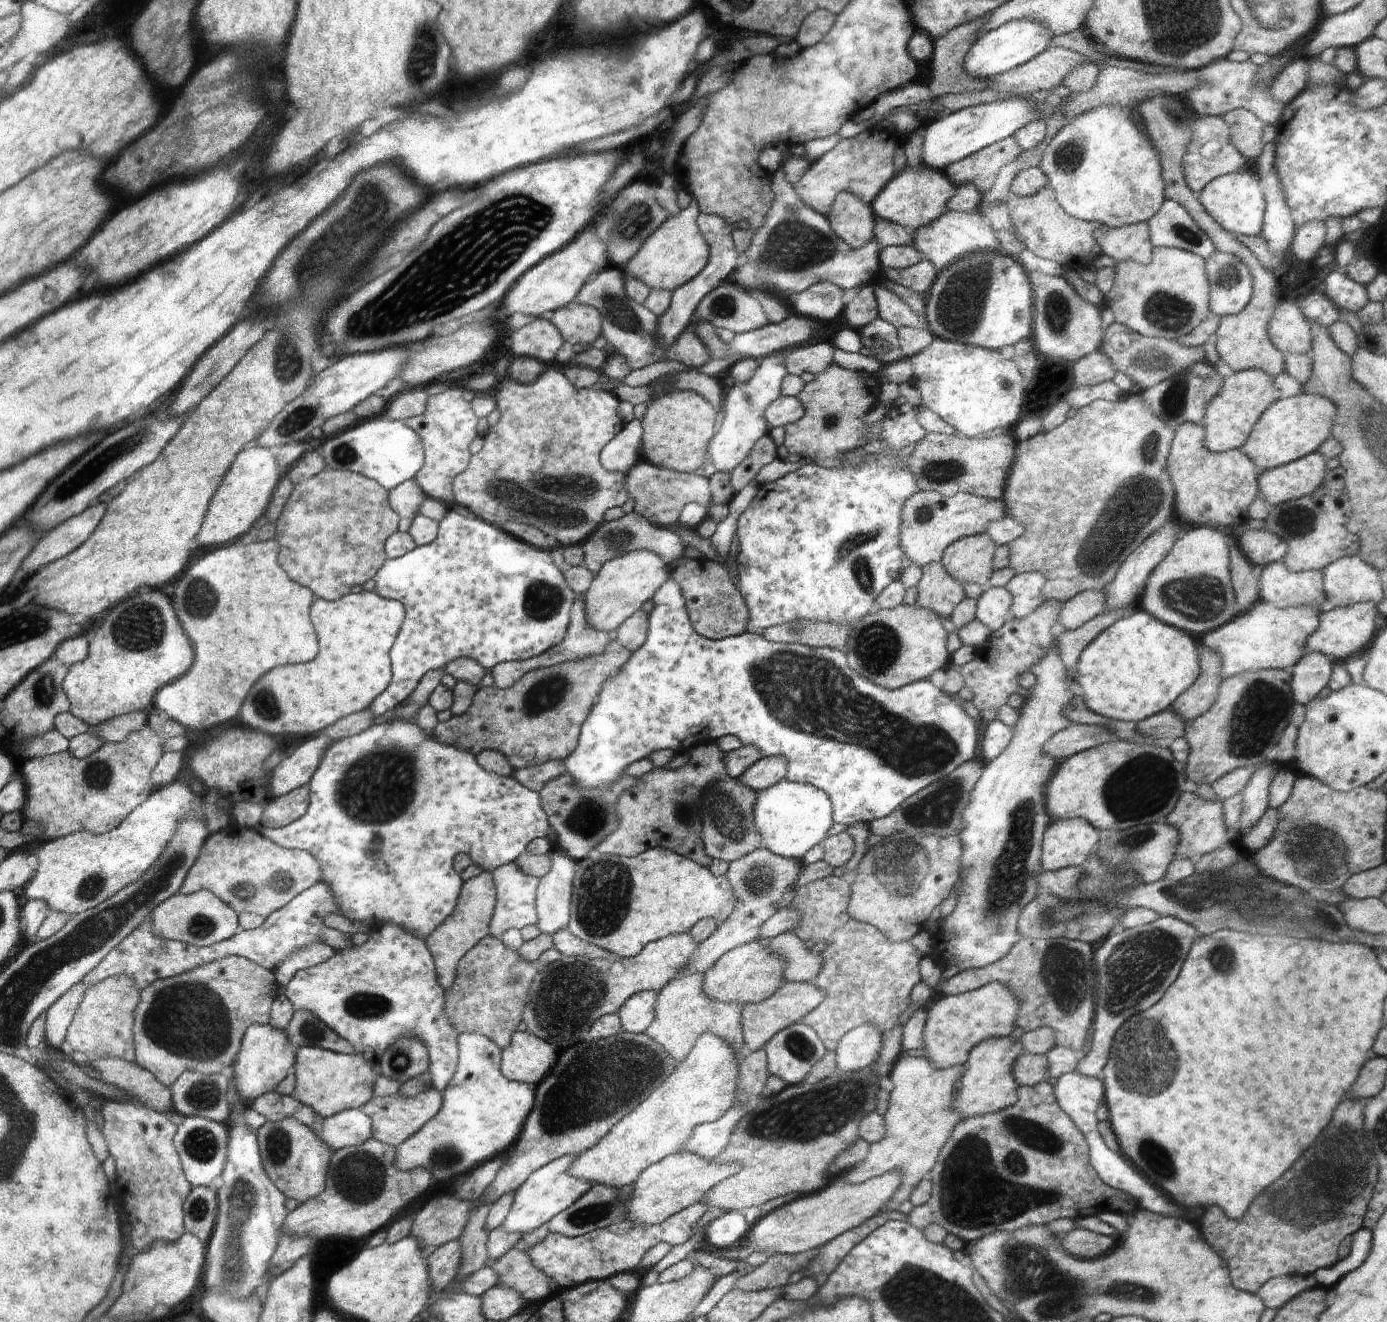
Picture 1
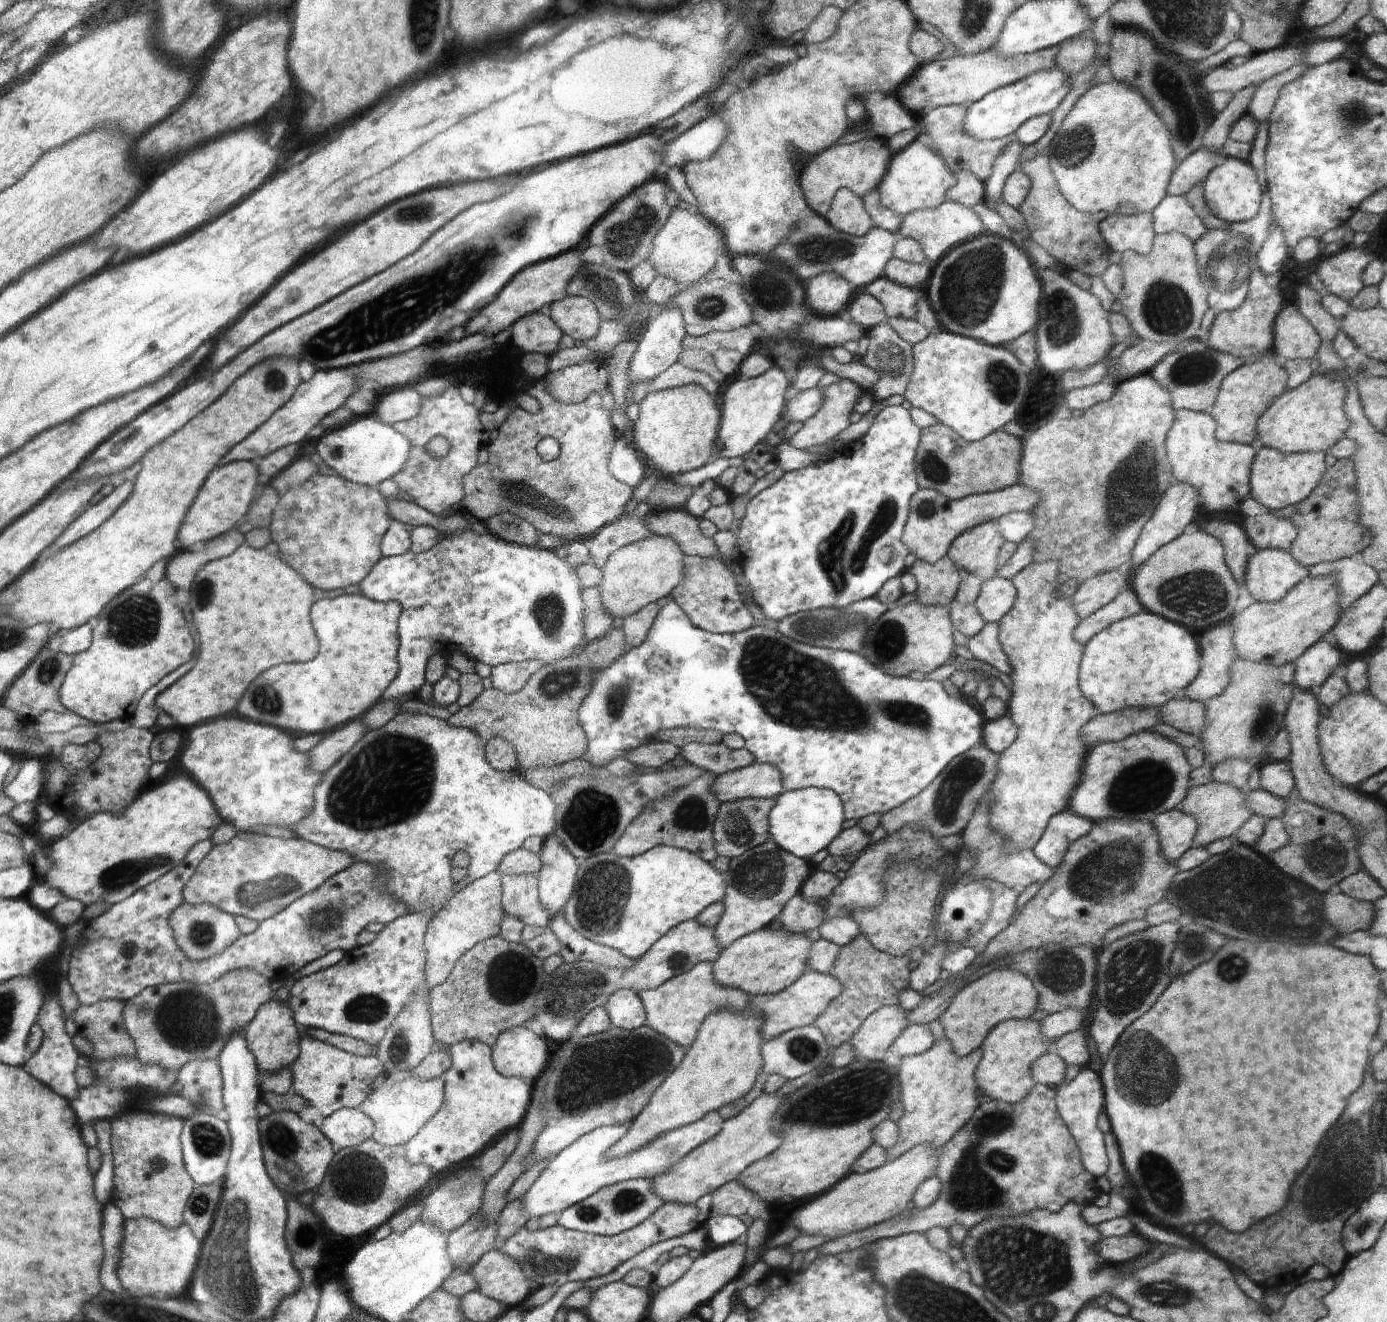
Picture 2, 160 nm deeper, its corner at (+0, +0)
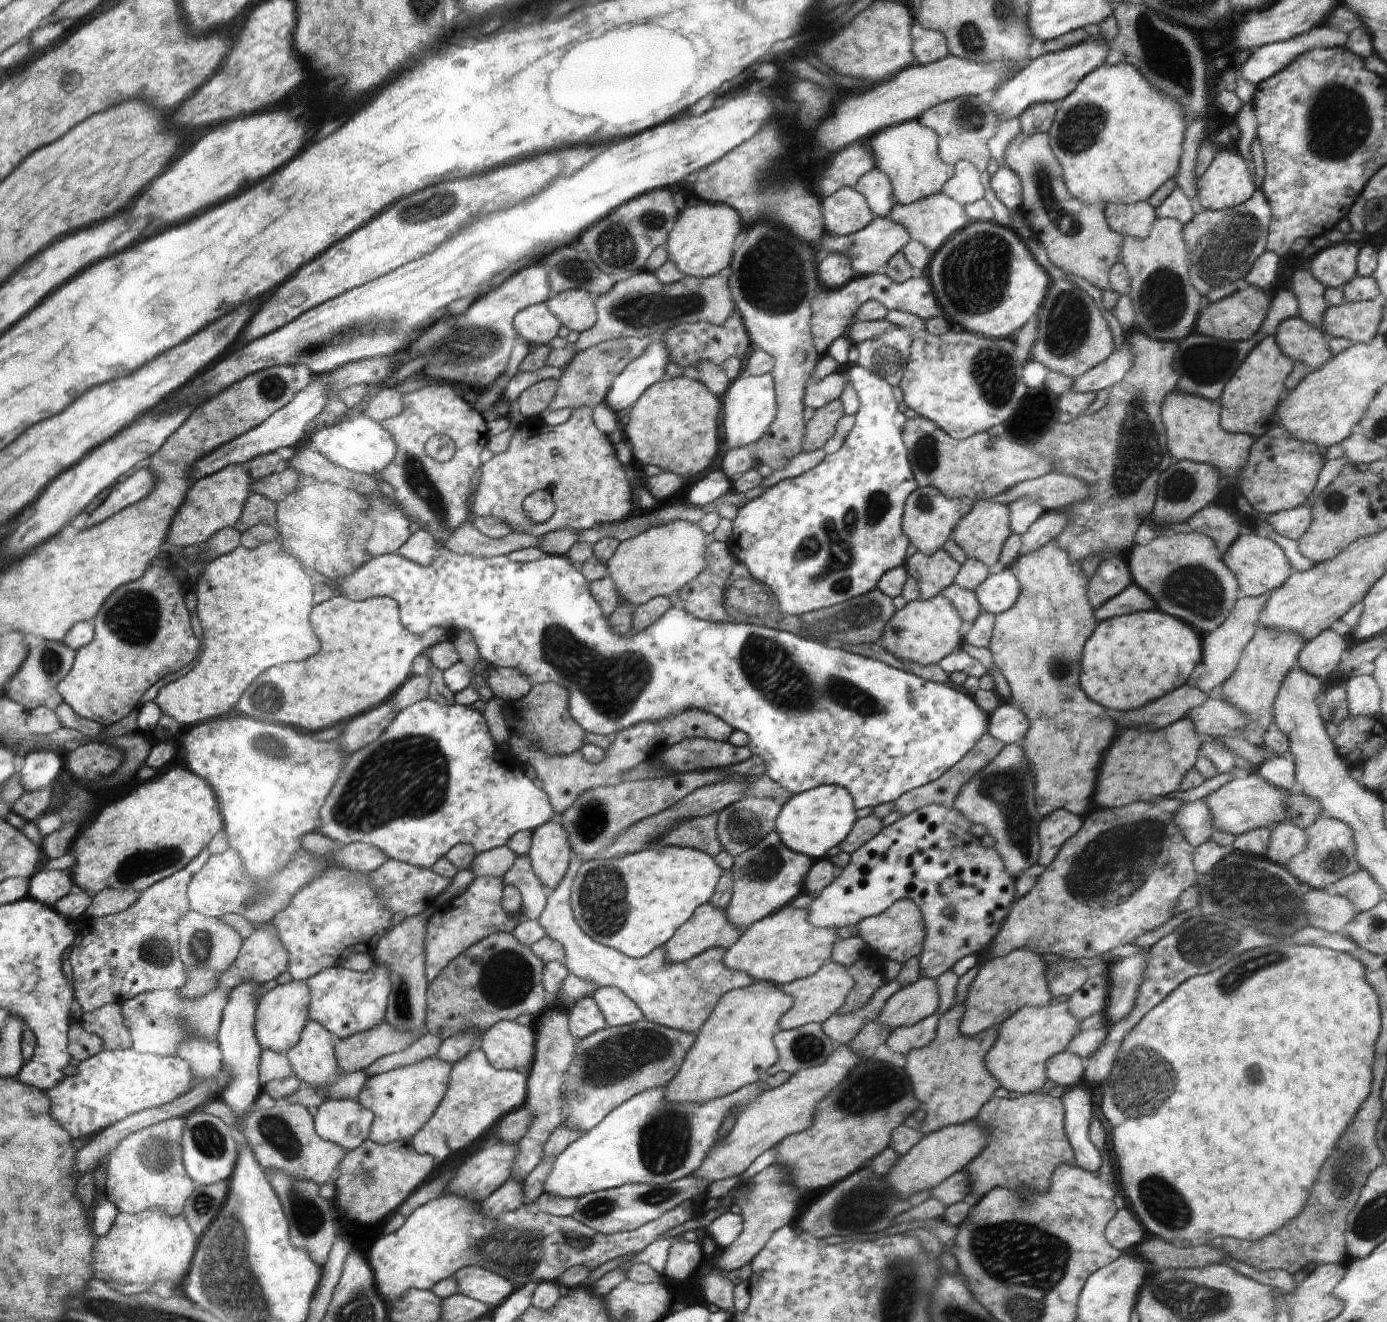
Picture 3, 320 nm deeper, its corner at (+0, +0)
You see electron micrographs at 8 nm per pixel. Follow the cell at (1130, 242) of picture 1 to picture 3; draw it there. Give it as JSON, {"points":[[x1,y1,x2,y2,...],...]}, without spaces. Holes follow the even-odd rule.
{"points":[[1148,201,1128,205,1106,204,1106,219,1110,227,1122,236,1146,239,1155,222,1155,208]]}

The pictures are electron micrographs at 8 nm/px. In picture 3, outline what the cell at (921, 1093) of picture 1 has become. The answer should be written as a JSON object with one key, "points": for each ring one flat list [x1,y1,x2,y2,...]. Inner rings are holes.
{"points":[[964,1003,954,1005,939,1018,934,1040,928,1046,909,1050,906,1054,905,1071,914,1085,915,1097,926,1111,926,1119,919,1129,922,1134,974,1119,1000,1087,999,1080,986,1065,987,1052,994,1046,999,1028,990,1027,967,1037,959,1029,966,1010]]}

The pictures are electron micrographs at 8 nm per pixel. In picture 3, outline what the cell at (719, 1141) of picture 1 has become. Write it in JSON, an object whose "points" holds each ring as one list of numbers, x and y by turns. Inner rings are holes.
{"points":[[763,1079,758,1083,752,1083,746,1087,739,1088,738,1091,731,1092,730,1095,724,1095,709,1101,673,1103,671,1100,668,1100,667,1096,665,1095,666,1087,667,1084,664,1087,654,1087,651,1088,651,1090,639,1092,639,1094,634,1098,627,1100,627,1102,622,1104,622,1106,608,1114,606,1118,604,1118,602,1122,600,1122,600,1124,598,1124,592,1130,583,1132,576,1140,574,1140,574,1142,571,1142,555,1158,552,1170,550,1171,548,1178,545,1180,544,1191,564,1198,574,1197,577,1199,578,1197,584,1196,585,1194,590,1194,596,1191,603,1191,604,1189,613,1189,614,1187,619,1187,626,1183,648,1183,653,1185,660,1185,661,1183,677,1181,678,1179,691,1175,704,1162,704,1159,706,1159,709,1153,712,1152,712,1149,715,1148,715,1145,717,1144,718,1128,720,1128,722,1122,724,1122,724,1120,726,1120,726,1118,728,1118,732,1112,745,1111,756,1099,759,1099,759,1096,762,1095,764,1091,770,1089,770,1087,767,1086,765,1079]]}

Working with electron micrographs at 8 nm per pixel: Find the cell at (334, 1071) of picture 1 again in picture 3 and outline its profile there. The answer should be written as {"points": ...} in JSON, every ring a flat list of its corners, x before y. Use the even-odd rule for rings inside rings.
{"points":[[309,1020,307,1026,303,1028,302,1038,298,1044,285,1052,290,1061,293,1074,296,1075,302,1085,308,1085,321,1091,326,1091,326,1099,356,1099,362,1092,365,1084,368,1083,368,1075,363,1071,344,1073,338,1066,338,1055,335,1052,336,1036,328,1032,324,1025,319,1022]]}

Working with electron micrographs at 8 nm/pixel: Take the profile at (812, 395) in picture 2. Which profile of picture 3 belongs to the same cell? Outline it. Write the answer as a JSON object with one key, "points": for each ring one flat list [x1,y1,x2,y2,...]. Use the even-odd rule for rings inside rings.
{"points":[[845,369,825,376,821,381,808,384,806,405,814,410,840,398,840,394,849,383]]}

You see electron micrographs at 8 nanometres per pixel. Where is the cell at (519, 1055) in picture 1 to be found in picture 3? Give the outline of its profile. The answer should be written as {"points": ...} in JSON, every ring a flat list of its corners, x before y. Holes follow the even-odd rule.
{"points":[[504,1019,481,1034,481,1048,497,1069,528,1068,535,1055,536,1041,527,1026]]}

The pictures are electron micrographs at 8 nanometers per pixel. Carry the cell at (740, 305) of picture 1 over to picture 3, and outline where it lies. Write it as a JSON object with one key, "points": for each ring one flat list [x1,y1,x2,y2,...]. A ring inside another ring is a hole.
{"points":[[645,269,618,280,609,291,595,298,598,320,594,327,580,333,575,342,576,352,586,351,610,339,661,336,682,323,721,325,736,311,730,284,722,275,706,278,685,276,678,282,662,284,655,273]]}

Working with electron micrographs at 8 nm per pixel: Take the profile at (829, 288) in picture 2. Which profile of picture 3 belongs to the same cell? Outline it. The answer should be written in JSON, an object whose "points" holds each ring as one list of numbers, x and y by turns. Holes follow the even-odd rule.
{"points":[[838,253,823,254,817,267,822,287,841,287,856,277,851,260]]}

